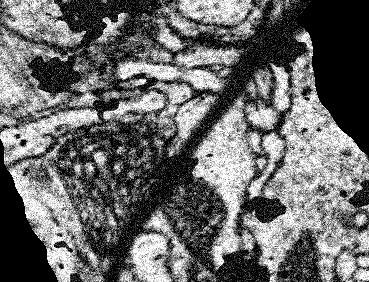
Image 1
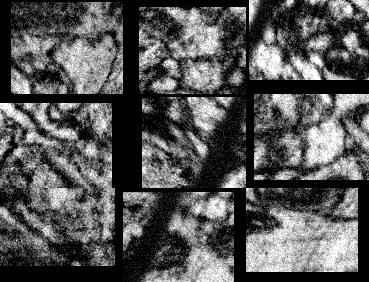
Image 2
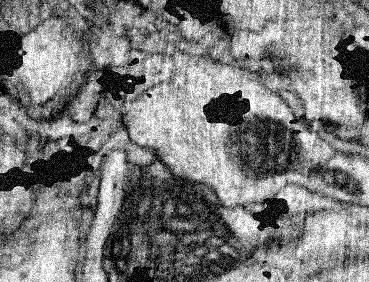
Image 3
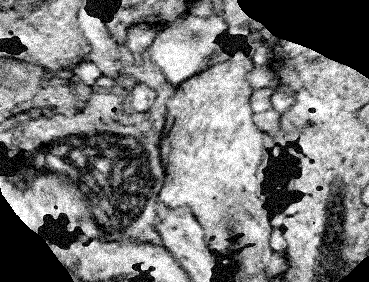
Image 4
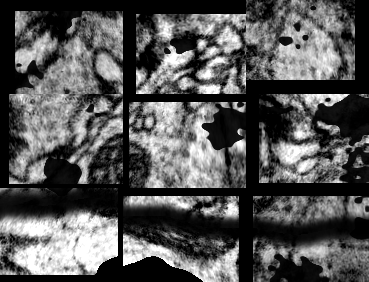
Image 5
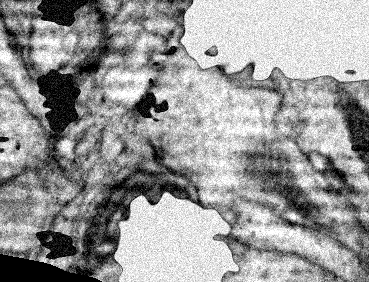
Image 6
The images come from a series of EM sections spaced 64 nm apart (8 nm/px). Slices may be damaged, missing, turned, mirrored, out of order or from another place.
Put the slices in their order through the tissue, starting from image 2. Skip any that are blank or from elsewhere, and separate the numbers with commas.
2, 5, 3, 1, 6, 4

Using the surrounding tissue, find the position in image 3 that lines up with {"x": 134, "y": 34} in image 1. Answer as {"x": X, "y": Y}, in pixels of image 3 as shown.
{"x": 42, "y": 154}

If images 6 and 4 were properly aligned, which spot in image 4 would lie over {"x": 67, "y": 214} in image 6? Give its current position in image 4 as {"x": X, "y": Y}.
{"x": 47, "y": 113}

